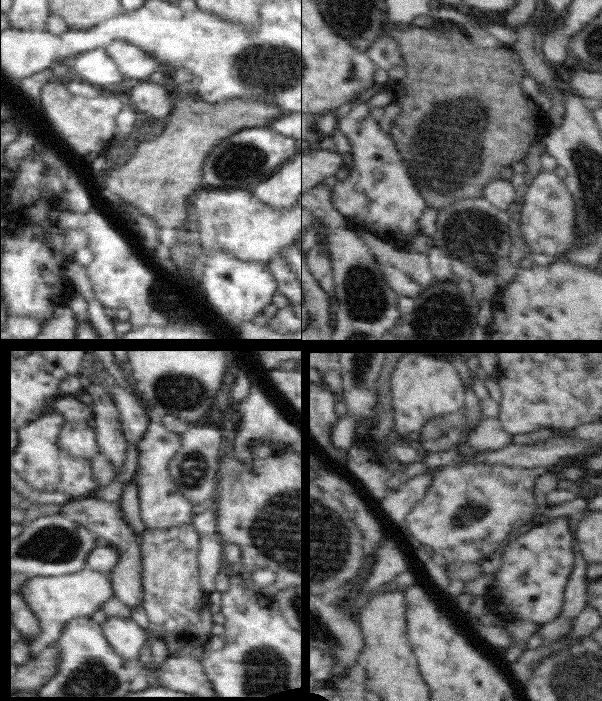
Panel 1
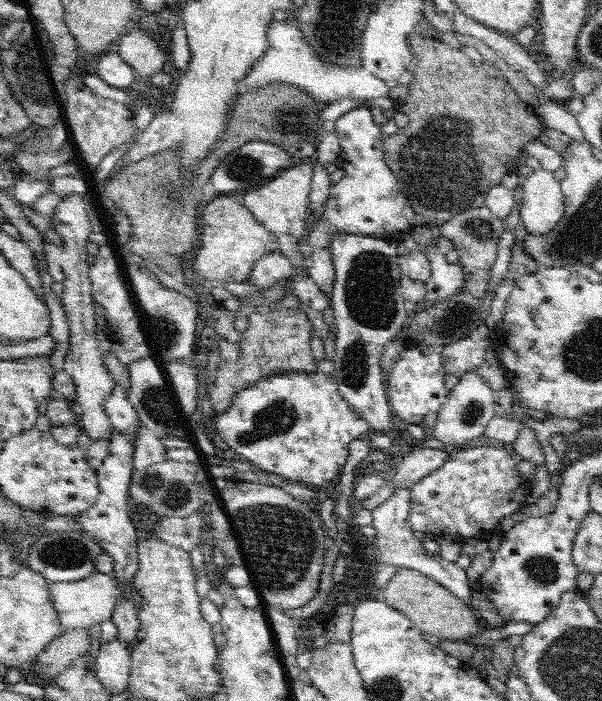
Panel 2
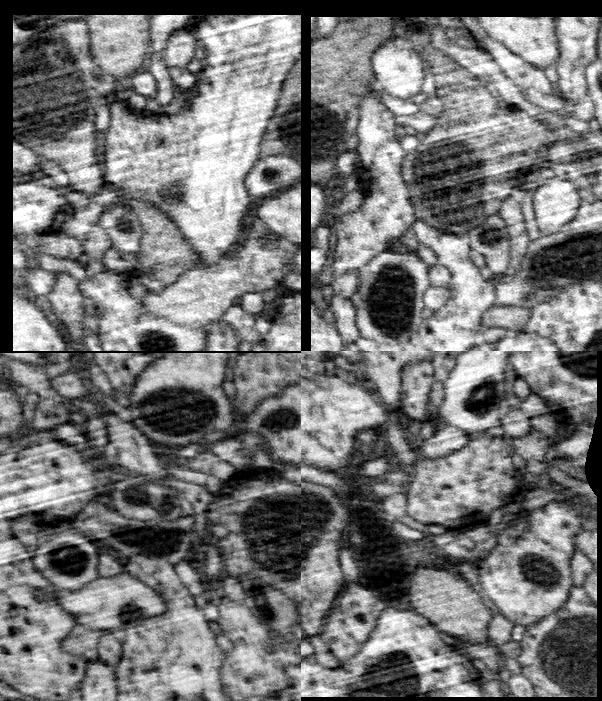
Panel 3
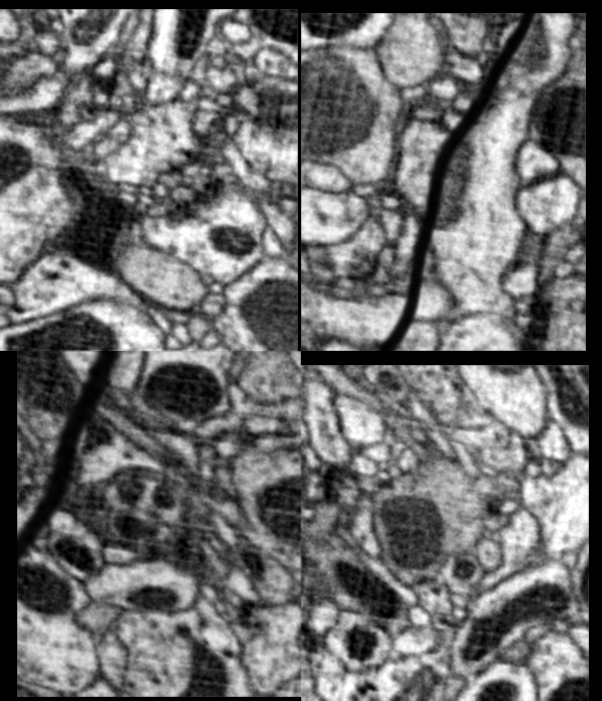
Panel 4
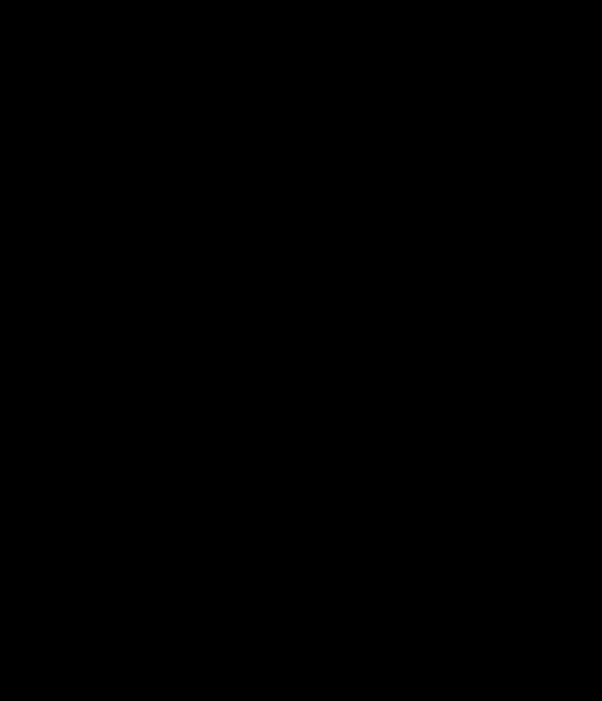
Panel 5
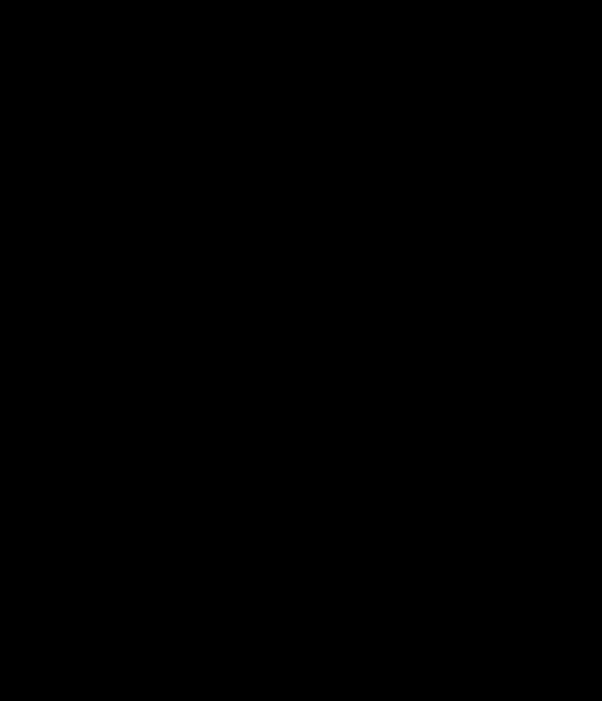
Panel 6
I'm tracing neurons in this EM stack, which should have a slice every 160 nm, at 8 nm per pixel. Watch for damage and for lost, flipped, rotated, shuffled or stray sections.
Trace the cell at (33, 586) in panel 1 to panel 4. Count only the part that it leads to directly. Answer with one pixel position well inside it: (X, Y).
(159, 583)

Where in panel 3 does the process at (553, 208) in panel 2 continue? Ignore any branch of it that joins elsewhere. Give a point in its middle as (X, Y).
(557, 203)

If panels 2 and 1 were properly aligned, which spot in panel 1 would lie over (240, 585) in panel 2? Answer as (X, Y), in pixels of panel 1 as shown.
(253, 573)

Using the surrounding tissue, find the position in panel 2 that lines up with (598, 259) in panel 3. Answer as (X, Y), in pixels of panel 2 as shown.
(582, 245)

